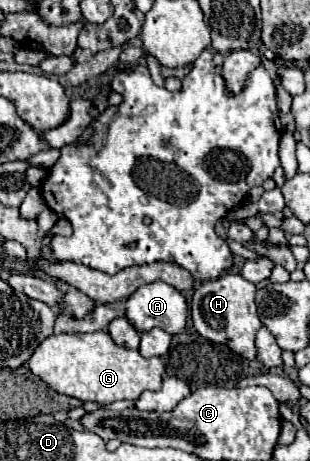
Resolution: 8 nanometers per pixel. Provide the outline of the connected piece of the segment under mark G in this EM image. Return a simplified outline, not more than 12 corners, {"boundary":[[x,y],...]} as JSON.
{"boundary":[[105,331],[51,335],[27,365],[101,405],[159,391],[165,365]]}

